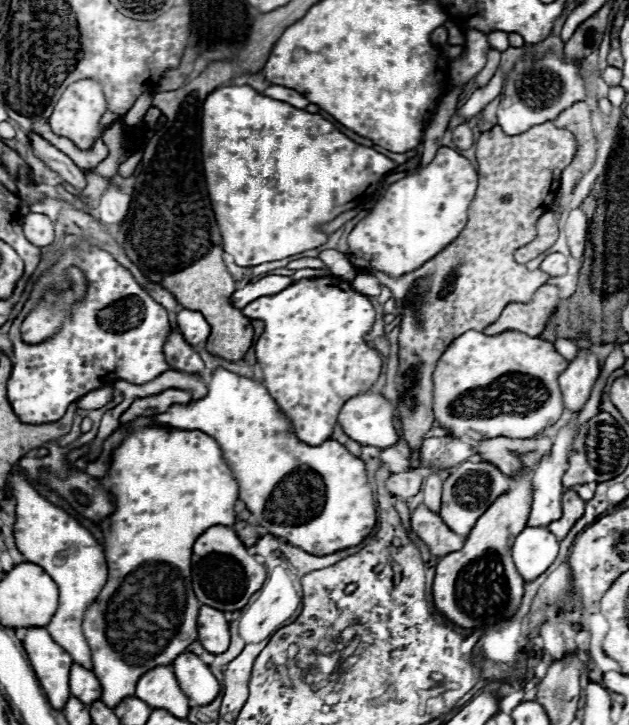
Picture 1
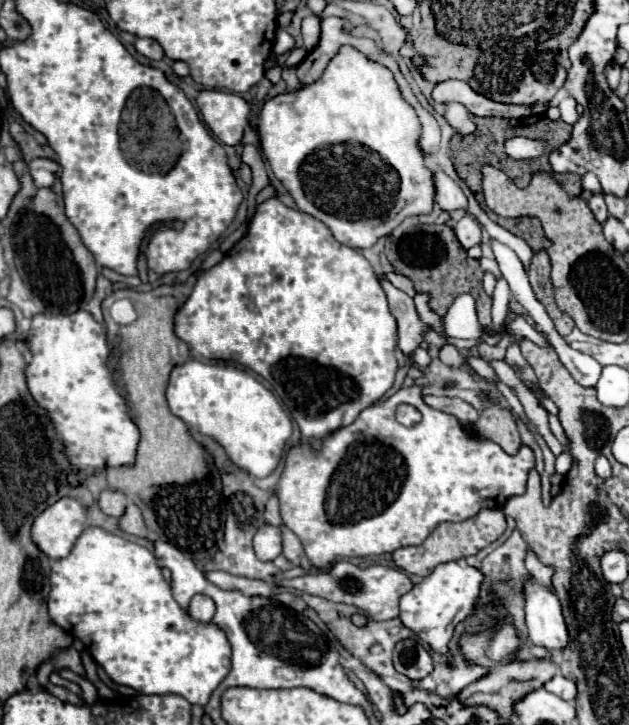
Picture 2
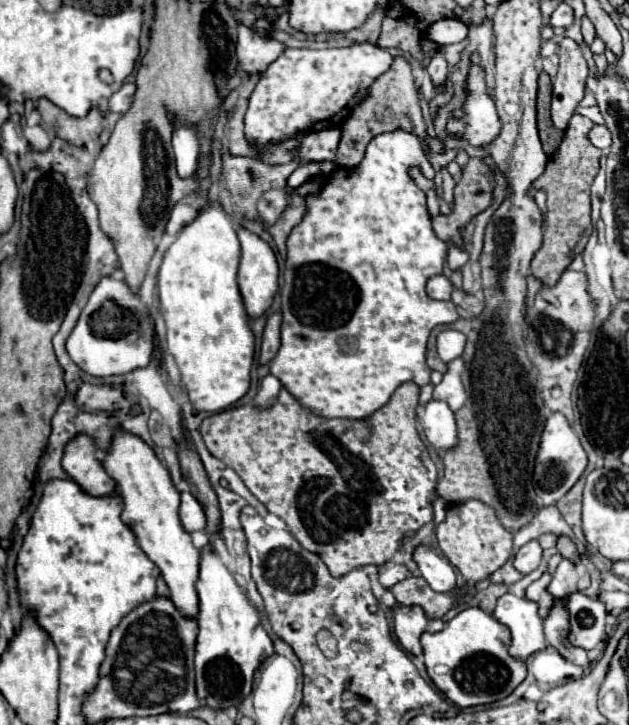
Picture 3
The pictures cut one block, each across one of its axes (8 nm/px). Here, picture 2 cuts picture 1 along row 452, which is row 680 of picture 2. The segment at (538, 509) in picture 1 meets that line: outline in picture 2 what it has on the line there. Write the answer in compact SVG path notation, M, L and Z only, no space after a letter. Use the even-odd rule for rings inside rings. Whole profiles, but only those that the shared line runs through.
M560 672L544 684L544 690L560 696L562 700L574 700L576 698L576 684L572 680L564 678Z

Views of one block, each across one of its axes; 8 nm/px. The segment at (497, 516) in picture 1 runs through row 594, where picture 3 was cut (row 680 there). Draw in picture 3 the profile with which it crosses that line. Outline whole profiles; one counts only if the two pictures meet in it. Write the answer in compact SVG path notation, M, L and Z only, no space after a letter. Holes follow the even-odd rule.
M464 608L444 624L444 630L424 632L420 642L428 676L460 708L502 700L526 678L526 664L508 654L508 626L480 608Z

